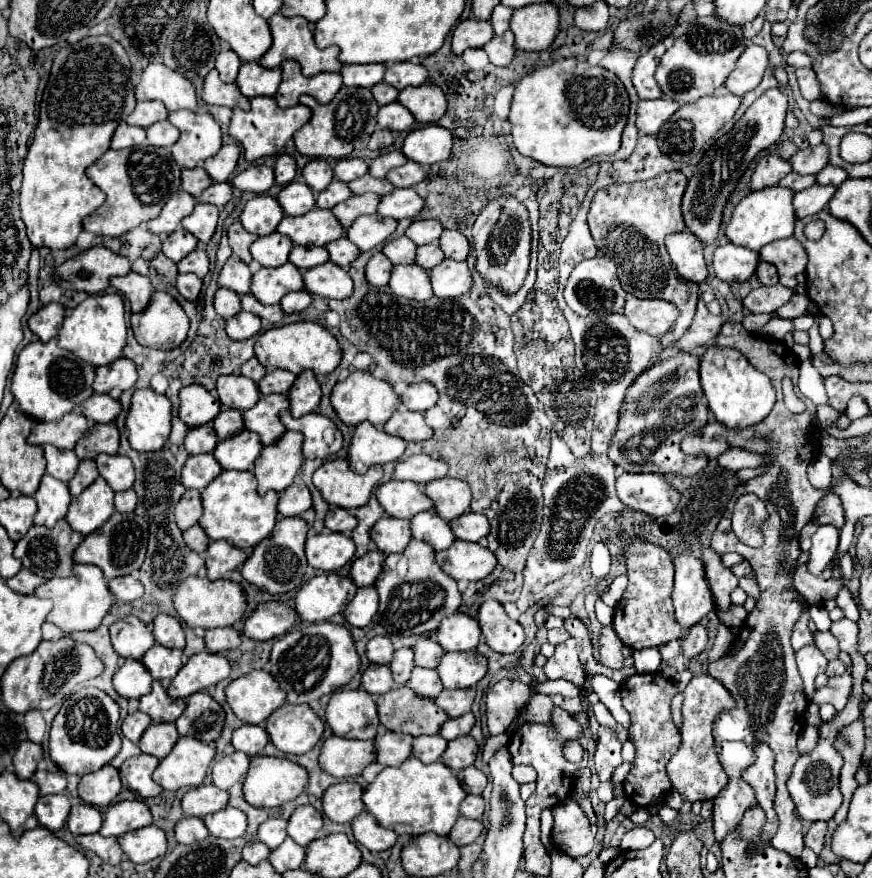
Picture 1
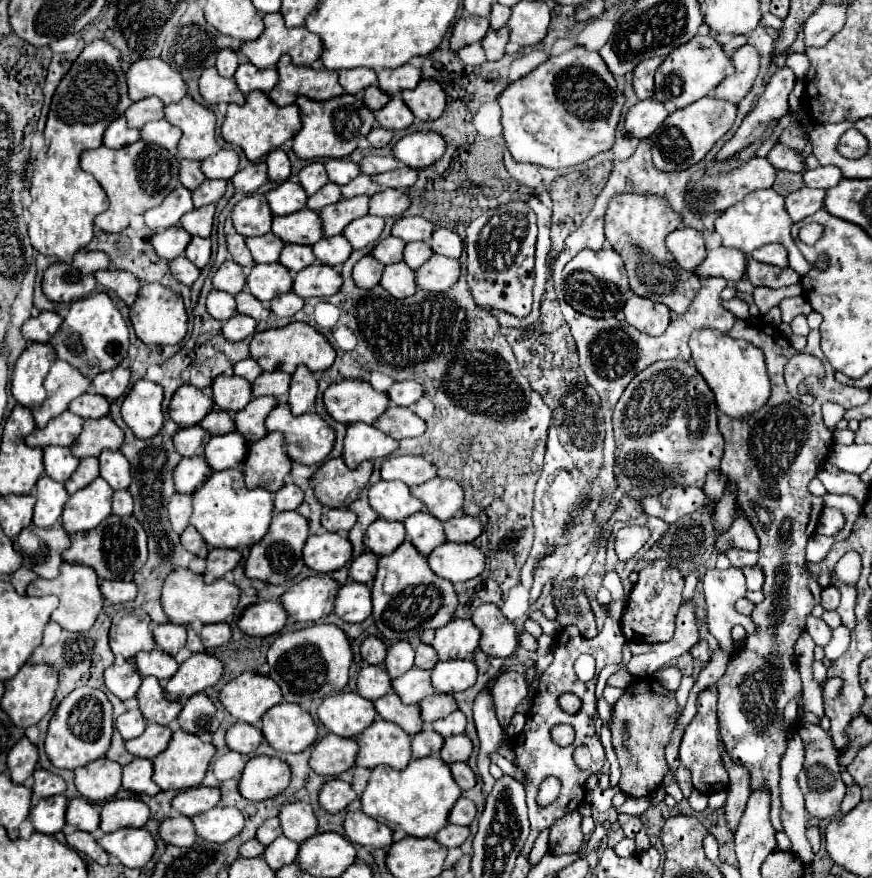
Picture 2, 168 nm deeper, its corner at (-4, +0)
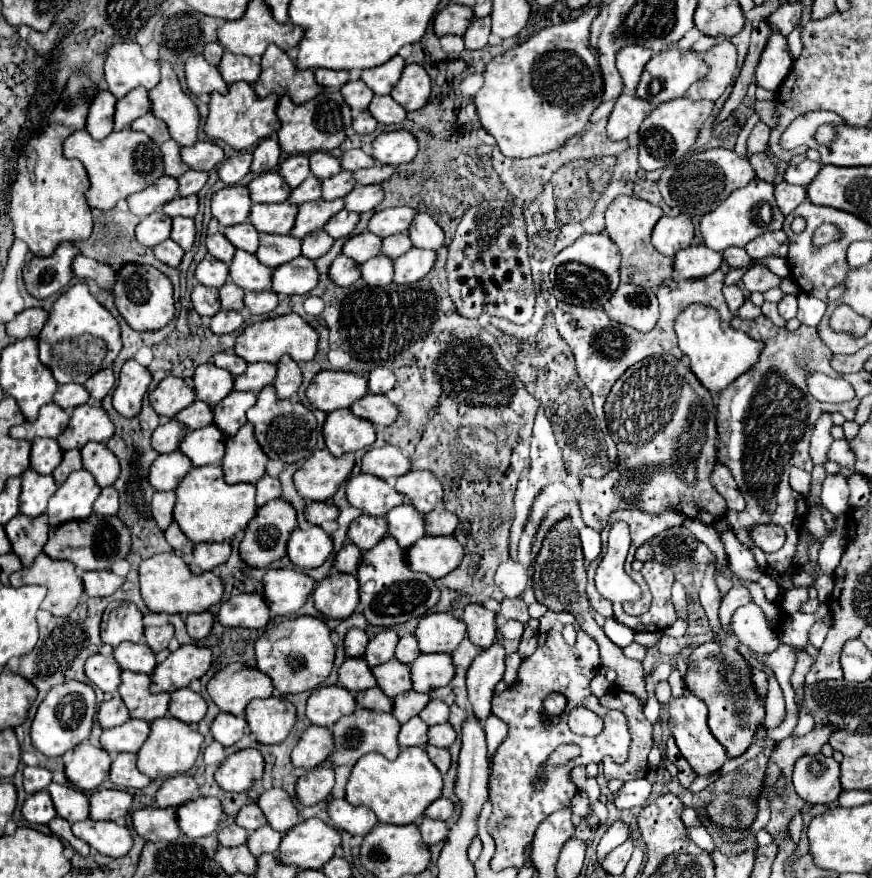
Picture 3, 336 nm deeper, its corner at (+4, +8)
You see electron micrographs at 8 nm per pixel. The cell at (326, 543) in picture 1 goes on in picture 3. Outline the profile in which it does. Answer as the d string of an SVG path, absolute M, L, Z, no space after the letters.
M309 526L305 530L297 528L287 544L287 556L299 568L321 566L333 550L331 536L321 526Z

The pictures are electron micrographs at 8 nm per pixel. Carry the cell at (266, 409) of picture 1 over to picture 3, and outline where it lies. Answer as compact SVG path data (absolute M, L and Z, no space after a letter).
M233 390L227 398L223 398L219 404L213 406L215 414L215 426L221 428L223 434L233 436L237 430L247 422L247 410L255 404L253 392L237 392Z

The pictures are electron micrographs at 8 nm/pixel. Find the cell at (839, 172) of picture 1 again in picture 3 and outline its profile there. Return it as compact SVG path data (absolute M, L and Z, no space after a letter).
M805 160L805 162L801 162L799 166L789 166L783 178L785 178L787 182L791 182L791 184L809 186L809 184L813 182L813 178L819 174L819 170L821 170L821 164L819 164L819 162Z

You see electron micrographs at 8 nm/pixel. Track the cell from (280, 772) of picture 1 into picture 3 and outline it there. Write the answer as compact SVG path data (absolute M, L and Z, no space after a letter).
M245 748L225 758L225 762L215 772L215 780L223 790L245 792L255 780L263 776L263 768L265 760L261 752L255 748Z

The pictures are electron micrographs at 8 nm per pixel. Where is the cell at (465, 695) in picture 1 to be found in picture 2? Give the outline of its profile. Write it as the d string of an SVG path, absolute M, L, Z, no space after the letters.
M431 694L419 702L423 724L431 724L441 716L449 716L449 712L453 710L457 710L457 702L449 694Z

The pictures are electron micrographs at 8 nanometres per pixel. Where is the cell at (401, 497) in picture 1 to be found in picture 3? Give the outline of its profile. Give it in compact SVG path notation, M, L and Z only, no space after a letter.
M359 474L347 482L347 500L365 514L385 516L389 508L403 504L405 496L373 474Z

